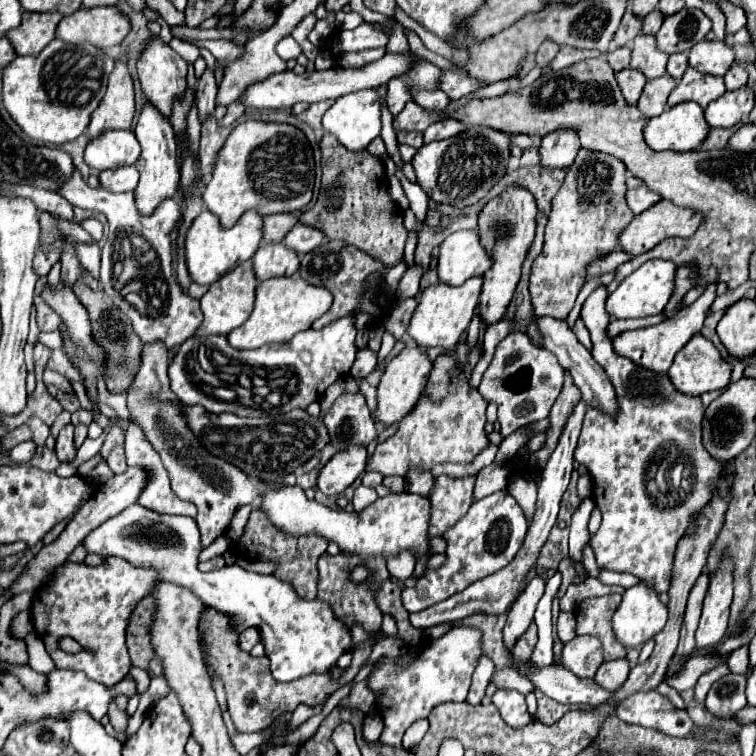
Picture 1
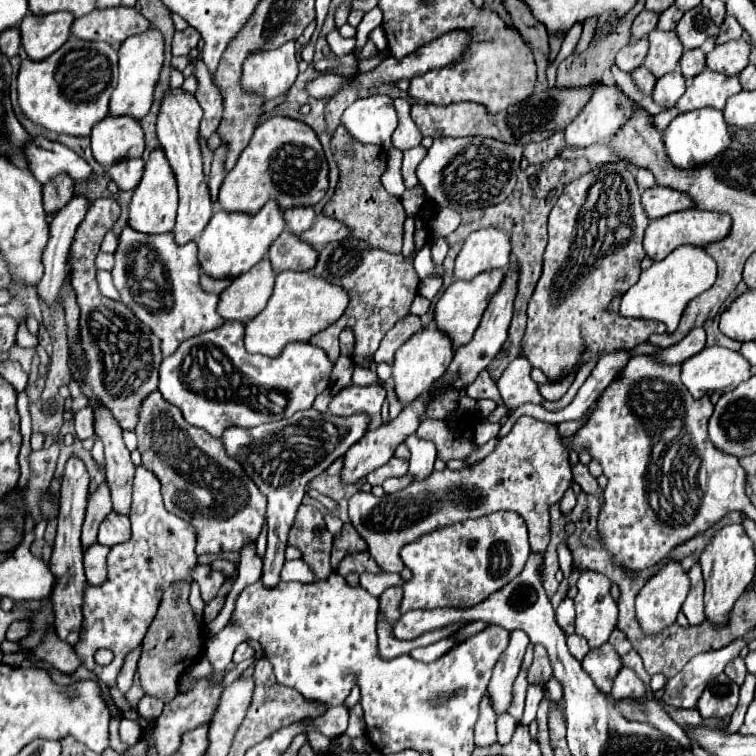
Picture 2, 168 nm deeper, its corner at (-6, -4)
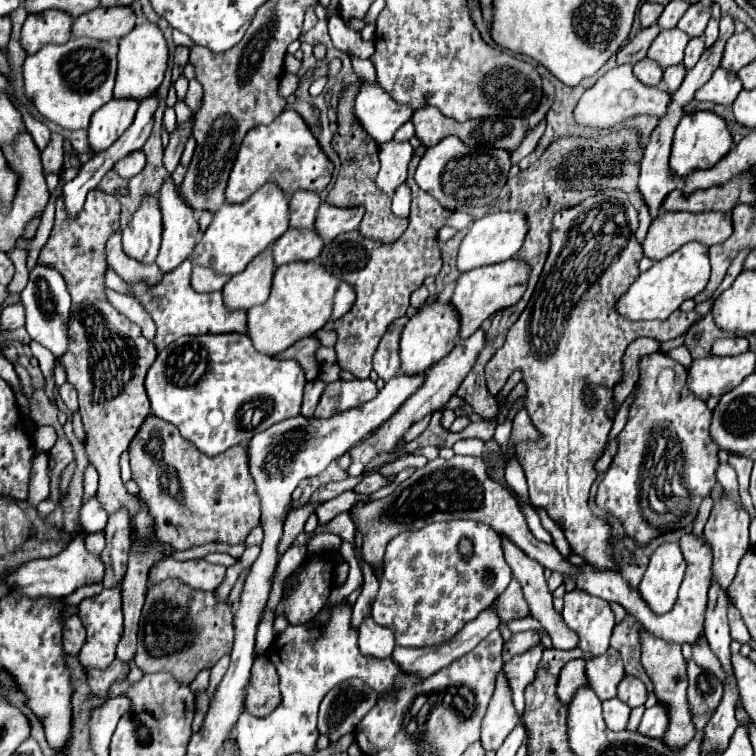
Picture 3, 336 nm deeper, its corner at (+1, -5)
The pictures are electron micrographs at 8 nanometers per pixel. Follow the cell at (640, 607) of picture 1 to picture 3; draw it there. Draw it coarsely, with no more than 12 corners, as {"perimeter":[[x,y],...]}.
{"perimeter":[[678,543],[650,557],[638,593],[652,613],[672,611],[686,571]]}

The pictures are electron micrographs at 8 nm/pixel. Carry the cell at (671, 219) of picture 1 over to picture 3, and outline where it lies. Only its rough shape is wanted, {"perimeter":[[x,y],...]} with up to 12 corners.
{"perimeter":[[686,211],[656,217],[644,255],[664,259],[698,241],[706,247],[732,235],[730,213]]}

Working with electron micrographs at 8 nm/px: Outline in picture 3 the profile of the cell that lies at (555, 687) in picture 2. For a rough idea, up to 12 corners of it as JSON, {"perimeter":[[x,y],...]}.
{"perimeter":[[584,659],[568,661],[558,677],[558,699],[568,703],[586,685]]}

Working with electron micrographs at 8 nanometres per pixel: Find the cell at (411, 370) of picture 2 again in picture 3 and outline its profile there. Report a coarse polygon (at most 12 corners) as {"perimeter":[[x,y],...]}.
{"perimeter":[[450,303],[414,315],[400,339],[400,375],[422,375],[458,341]]}

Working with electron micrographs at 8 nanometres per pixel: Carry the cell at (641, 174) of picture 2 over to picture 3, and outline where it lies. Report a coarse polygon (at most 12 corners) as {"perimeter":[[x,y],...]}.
{"perimeter":[[720,67],[696,101],[730,107],[742,91],[738,75]]}

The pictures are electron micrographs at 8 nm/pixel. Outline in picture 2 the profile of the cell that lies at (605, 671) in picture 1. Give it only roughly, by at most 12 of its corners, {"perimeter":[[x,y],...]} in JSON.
{"perimeter":[[621,668],[611,696],[645,698],[647,686],[631,668]]}

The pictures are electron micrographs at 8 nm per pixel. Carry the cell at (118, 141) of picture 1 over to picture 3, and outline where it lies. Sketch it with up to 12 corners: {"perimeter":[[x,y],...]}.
{"perimeter":[[110,101],[92,115],[88,143],[108,149],[132,125],[138,103]]}

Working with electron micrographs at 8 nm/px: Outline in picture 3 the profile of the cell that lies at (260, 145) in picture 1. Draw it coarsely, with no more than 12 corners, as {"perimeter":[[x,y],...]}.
{"perimeter":[[286,109],[246,133],[226,201],[322,193],[334,167]]}

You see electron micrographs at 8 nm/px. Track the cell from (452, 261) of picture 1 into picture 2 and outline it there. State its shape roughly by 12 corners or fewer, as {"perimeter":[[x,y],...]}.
{"perimeter":[[481,228],[467,236],[455,278],[507,268],[511,234]]}

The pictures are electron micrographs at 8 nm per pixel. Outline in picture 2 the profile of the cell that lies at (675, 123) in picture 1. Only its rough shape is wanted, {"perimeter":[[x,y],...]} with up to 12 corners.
{"perimeter":[[721,110],[679,114],[663,132],[681,170],[725,152],[731,134]]}

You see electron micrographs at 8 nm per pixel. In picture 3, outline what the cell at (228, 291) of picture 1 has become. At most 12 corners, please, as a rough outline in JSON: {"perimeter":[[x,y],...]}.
{"perimeter":[[272,251],[252,259],[222,289],[230,311],[248,311],[270,295]]}

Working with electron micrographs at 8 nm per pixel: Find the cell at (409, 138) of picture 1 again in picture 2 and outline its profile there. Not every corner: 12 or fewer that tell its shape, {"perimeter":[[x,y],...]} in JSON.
{"perimeter":[[393,100],[399,128],[393,146],[411,150],[421,144],[421,132],[411,120],[411,104]]}

